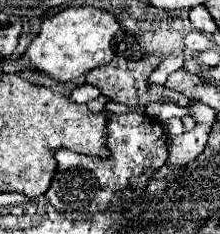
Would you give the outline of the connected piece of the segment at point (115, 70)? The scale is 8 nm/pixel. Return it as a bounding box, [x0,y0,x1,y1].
[86,56,192,106]

